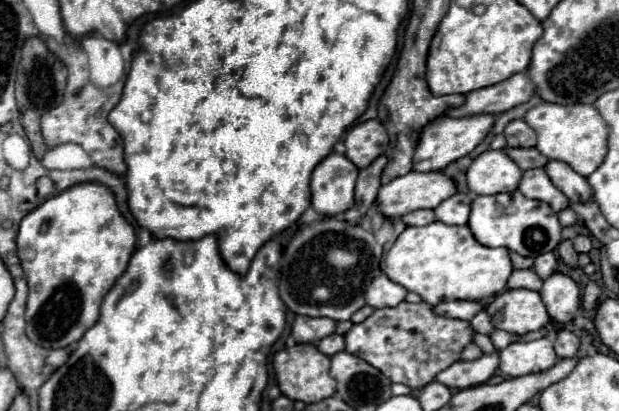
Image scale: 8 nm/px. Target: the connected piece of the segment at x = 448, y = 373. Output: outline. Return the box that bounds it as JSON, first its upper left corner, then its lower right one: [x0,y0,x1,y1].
[434,351,499,389]

